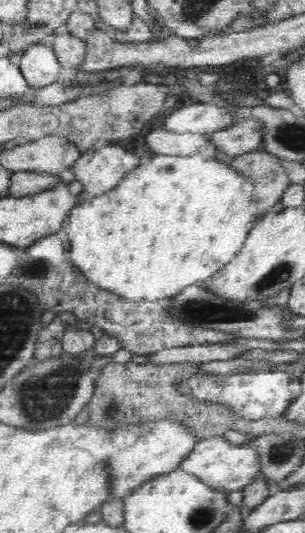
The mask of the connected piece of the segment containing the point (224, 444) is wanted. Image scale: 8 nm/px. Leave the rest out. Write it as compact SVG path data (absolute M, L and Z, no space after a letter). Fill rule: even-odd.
M211 436L198 444L198 448L182 463L179 468L192 472L202 479L202 482L220 491L238 492L253 483L254 479L262 478L262 461L256 445L230 444L224 436Z

